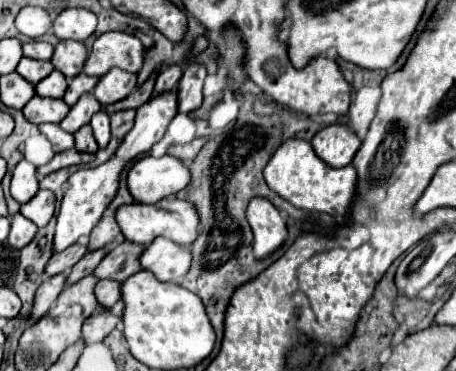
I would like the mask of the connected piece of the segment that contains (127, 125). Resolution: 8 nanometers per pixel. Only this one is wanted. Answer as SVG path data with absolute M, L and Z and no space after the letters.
M134 109L112 113L110 115L110 121L112 121L112 137L124 139L128 135L128 131L132 129L132 125L134 125L134 115L136 115Z

